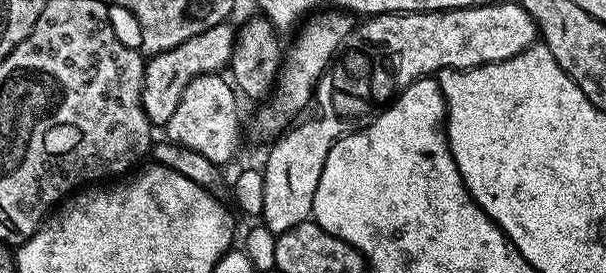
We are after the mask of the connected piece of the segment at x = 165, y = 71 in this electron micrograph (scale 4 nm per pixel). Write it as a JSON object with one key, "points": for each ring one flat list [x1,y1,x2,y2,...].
{"points":[[230,22,218,24,204,30,204,34,196,34,196,38,188,38,188,42,180,42,180,46,172,46,172,50,164,50,145,61,142,105,151,125,164,126,168,118,176,114,176,106,180,106,180,94,184,94,192,78,221,73,229,65,236,35,235,25,232,25]]}

